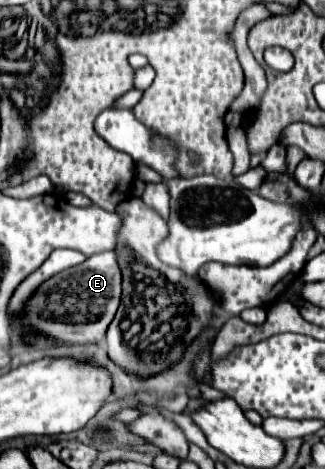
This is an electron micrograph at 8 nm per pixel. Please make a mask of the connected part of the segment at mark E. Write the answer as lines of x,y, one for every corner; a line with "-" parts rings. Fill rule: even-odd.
104,251
88,257
84,263
66,269
38,287
24,309
20,323
36,327
40,333
68,345
94,343
102,345
108,325
112,323
122,295
122,275
116,251

